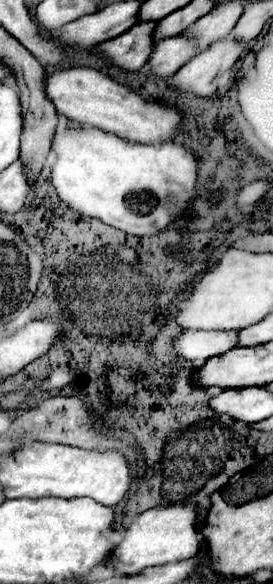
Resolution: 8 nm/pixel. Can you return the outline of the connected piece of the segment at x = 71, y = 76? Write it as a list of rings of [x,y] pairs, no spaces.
[[[67,68],[45,76],[45,96],[53,102],[57,114],[73,120],[77,124],[87,124],[125,136],[127,140],[137,140],[141,144],[157,144],[173,140],[177,128],[181,126],[181,114],[175,108],[163,106],[159,102],[141,98],[127,86],[117,84],[107,74],[93,68]]]

